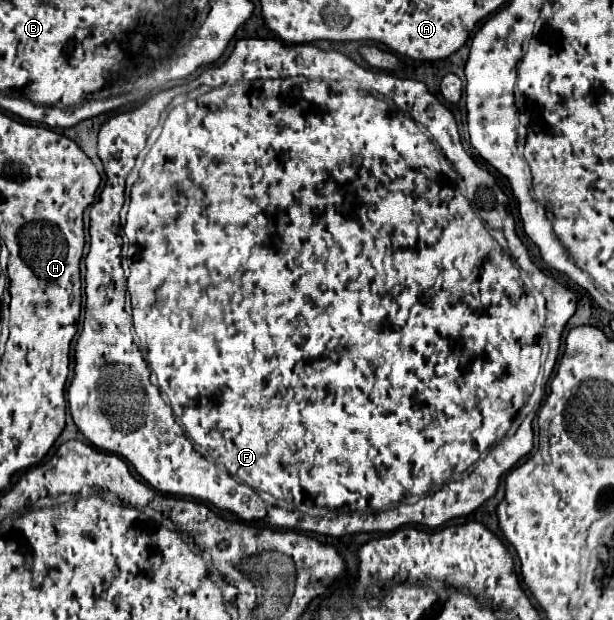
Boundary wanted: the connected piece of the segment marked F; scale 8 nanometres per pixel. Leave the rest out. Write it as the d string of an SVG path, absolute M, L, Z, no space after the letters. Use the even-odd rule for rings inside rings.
M245 38L245 40L239 40L239 42L237 42L237 44L235 44L235 48L233 48L233 54L231 54L231 56L229 56L229 60L227 60L227 62L225 62L225 64L223 64L223 66L221 66L221 68L207 68L207 70L205 70L205 72L202 72L202 73L201 73L201 76L199 76L199 78L197 78L197 79L194 79L194 80L192 80L192 81L190 81L190 82L188 82L188 83L185 83L185 84L181 84L181 85L178 85L178 86L175 86L175 87L173 87L173 88L171 88L171 89L168 89L168 90L163 90L163 91L159 91L159 92L157 92L157 93L155 93L155 94L153 94L153 95L152 95L152 96L151 96L151 98L149 98L149 100L147 100L147 102L143 102L143 104L139 104L139 106L137 106L137 108L135 108L135 110L129 110L129 112L121 112L121 114L117 114L117 116L113 116L113 118L109 118L109 120L107 120L107 122L105 122L105 124L103 124L103 126L101 126L101 130L99 130L99 158L101 158L101 162L103 162L103 168L105 168L105 176L107 176L107 180L105 180L105 186L103 186L103 190L101 190L101 194L99 194L99 200L97 200L97 202L95 202L95 204L93 204L93 206L91 206L91 212L89 212L89 218L91 218L91 224L89 224L89 240L91 240L91 242L89 242L89 254L87 254L87 258L85 258L85 266L87 266L87 272L85 272L85 296L87 296L87 304L85 304L85 320L83 320L83 329L82 329L82 332L81 332L81 334L79 334L79 340L77 340L77 344L75 344L75 374L73 374L73 380L71 380L71 386L69 386L69 390L67 390L67 398L69 398L69 406L71 406L71 416L73 416L73 420L75 420L75 424L77 424L77 428L79 428L79 430L81 430L81 432L83 432L83 434L85 434L85 438L87 438L87 440L91 440L91 442L93 442L93 444L95 444L95 446L97 446L97 448L101 448L101 450L107 450L107 452L113 452L113 454L119 454L119 456L123 456L123 458L125 458L125 460L129 460L129 462L131 462L131 464L133 464L133 466L135 466L135 470L137 470L137 472L139 472L139 476L141 476L141 478L143 478L143 480L145 480L145 482L147 482L147 484L151 484L151 486L153 486L153 488L155 488L155 490L159 490L159 492L165 492L165 494L175 494L175 496L191 496L191 498L199 498L199 500L205 500L205 502L211 502L211 504L213 504L213 506L215 506L215 508L219 508L219 510L223 510L223 512L231 512L231 514L235 514L235 516L237 516L237 518L239 518L239 520L241 520L241 522L261 522L261 520L263 520L263 518L267 518L267 522L271 522L271 526L273 526L273 528L285 528L285 530L299 530L299 532L317 532L317 534L325 534L325 536L337 536L337 538L339 538L339 536L345 536L345 534L355 534L355 532L395 532L395 530L399 530L399 528L403 528L403 526L427 526L427 528L431 528L431 530L435 530L435 528L439 528L439 526L441 526L441 524L445 524L445 522L447 522L447 520L451 520L451 518L459 518L459 516L467 516L467 514L471 514L471 512L473 512L473 510L477 510L477 508L479 508L479 506L481 506L481 504L483 504L483 502L485 502L485 500L489 500L489 498L493 498L493 496L495 496L495 492L497 492L497 488L499 488L499 480L501 480L501 476L503 476L503 474L505 474L505 472L509 472L509 470L511 470L511 468L513 468L513 466L515 466L515 464L517 464L517 460L519 460L519 458L523 458L523 456L526 456L526 455L527 455L527 454L528 454L528 453L529 453L529 452L531 452L531 450L532 450L532 449L533 449L533 428L531 428L531 420L533 420L533 418L531 418L531 416L527 416L527 418L525 418L525 420L523 420L523 422L521 422L521 424L519 424L519 428L517 428L517 434L513 434L513 436L515 436L515 438L513 438L513 436L511 436L511 438L503 438L503 436L505 436L505 434L507 434L507 430L509 430L509 428L511 428L511 424L513 424L513 420L515 420L515 416L517 416L517 412L519 412L519 410L521 410L521 408L523 408L523 404L525 404L525 402L527 402L527 398L529 398L529 396L531 396L531 392L533 392L533 384L535 384L535 381L536 381L536 378L537 378L537 376L538 376L538 374L539 374L539 370L540 370L540 367L541 367L541 364L542 364L542 359L541 359L541 358L542 358L542 356L544 356L544 350L549 350L549 354L547 354L547 360L545 360L545 372L551 372L551 370L553 370L553 366L555 366L555 360L557 360L557 354L559 354L559 346L561 346L561 334L563 334L563 328L565 328L565 324L567 324L567 322L569 322L569 318L571 318L571 316L573 316L573 314L575 314L575 310L577 310L577 298L575 298L575 294L573 294L573 292L571 292L571 290L567 290L567 288L565 288L565 286L561 286L561 284L559 284L559 282L555 282L555 280L553 280L553 278L551 278L551 276L545 276L545 274L543 274L543 271L542 271L542 270L541 270L541 269L539 269L539 268L537 268L537 266L535 266L535 264L533 264L533 262L531 262L531 259L530 259L530 256L529 256L529 254L528 254L528 250L525 250L525 246L523 246L523 244L521 244L521 240L519 240L519 238L517 238L517 234L515 234L515 222L513 222L513 216L511 216L511 212L509 212L509 200L507 200L507 196L505 196L505 194L503 194L503 190L501 190L501 188L499 188L499 186L497 186L497 184L495 184L495 178L493 178L493 176L491 176L491 174L489 174L489 172L487 172L487 170L483 170L483 168L479 168L479 166L477 166L477 164L475 164L475 162L473 162L473 158L471 158L471 156L467 156L467 152L465 152L465 150L463 150L463 146L461 146L461 140L459 140L459 132L457 132L457 122L455 122L455 116L453 116L453 112L451 112L451 110L449 110L449 108L447 108L447 106L445 106L445 104L443 104L443 102L439 102L439 100L437 100L437 98L435 98L435 96L433 96L433 94L431 94L431 92L429 92L429 90L427 90L427 86L425 86L425 84L423 84L423 82L417 82L417 80L403 80L403 78L397 78L397 76L395 76L395 75L394 75L394 74L391 74L391 73L389 73L389 72L384 72L384 71L378 71L378 72L375 72L375 71L373 71L373 70L372 70L372 69L370 69L370 68L369 68L369 69L368 69L368 70L366 70L366 69L365 69L365 68L364 68L364 67L363 67L363 66L361 66L361 65L358 65L358 64L357 64L357 63L356 63L356 62L355 62L355 61L354 61L354 60L352 60L352 59L351 59L351 58L349 58L349 57L348 57L348 56L346 56L346 55L344 55L344 54L342 54L342 53L341 53L341 52L338 52L338 51L337 51L337 50L323 50L323 49L321 49L321 48L317 48L317 46L313 46L313 44L295 44L295 46L285 46L285 44L283 44L283 42L281 42L281 40L275 40L275 38ZM457 176L461 176L461 178L463 178L463 180L465 180L465 184L467 184L467 198L465 198L465 196L463 196L463 192L461 192L461 182L459 182L459 178L457 178ZM126 256L128 256L128 257L129 257L129 258L127 258L127 260L129 260L129 264L122 264L122 261L123 261L123 260L124 260L124 258L125 258L125 257L126 257ZM485 450L489 450L489 451L488 451L488 453L487 453L487 455L486 455L486 457L485 457L485 458L484 458L484 459L480 459L480 460L479 460L479 456L481 456L481 454L483 454L483 452L485 452Z

